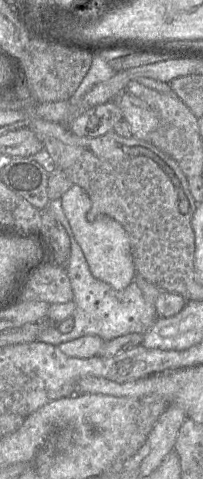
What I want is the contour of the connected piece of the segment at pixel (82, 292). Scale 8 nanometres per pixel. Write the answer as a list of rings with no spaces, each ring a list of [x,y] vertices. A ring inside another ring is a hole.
[[[61,198],[50,200],[46,209],[52,212],[61,222],[70,240],[70,257],[66,271],[71,282],[73,291],[72,301],[75,303],[76,309],[73,314],[74,326],[69,333],[63,334],[58,330],[57,324],[49,324],[43,326],[37,341],[58,346],[61,343],[86,335],[98,336],[106,342],[130,333],[145,334],[154,321],[159,318],[156,317],[154,304],[145,301],[142,290],[134,280],[125,289],[116,290],[108,283],[95,278],[74,237],[69,221],[62,208]]]

